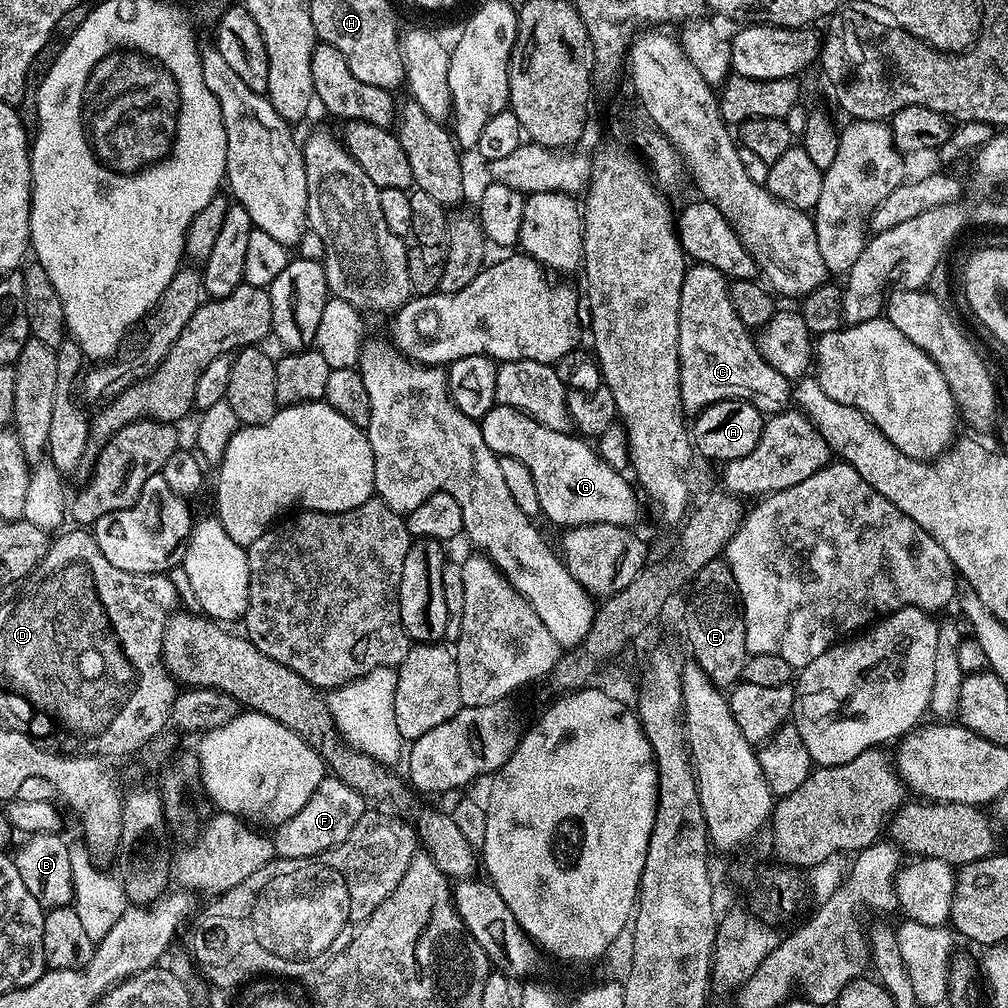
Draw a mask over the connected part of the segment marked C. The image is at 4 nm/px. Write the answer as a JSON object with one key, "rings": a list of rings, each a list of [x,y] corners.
{"rings":[[[693,263],[685,271],[678,298],[678,362],[680,363],[680,405],[685,413],[701,412],[706,406],[723,400],[745,400],[765,414],[782,412],[789,407],[794,390],[790,380],[776,372],[760,353],[753,333],[738,318],[730,298],[729,277],[709,264]]]}

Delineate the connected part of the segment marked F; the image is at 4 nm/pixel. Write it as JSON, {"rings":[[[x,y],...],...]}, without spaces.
{"rings":[[[329,775],[316,787],[314,794],[310,794],[310,802],[294,814],[284,824],[275,829],[276,836],[271,837],[276,856],[282,860],[290,858],[306,858],[318,856],[320,853],[337,848],[354,830],[354,826],[364,817],[366,801],[357,794],[345,780],[339,780],[337,776]]]}

